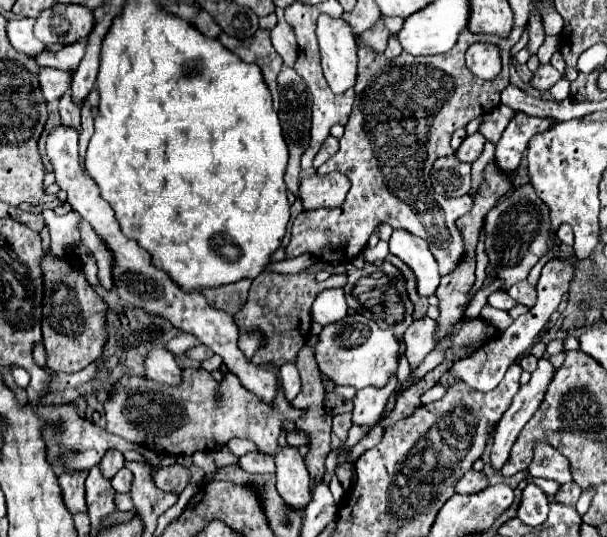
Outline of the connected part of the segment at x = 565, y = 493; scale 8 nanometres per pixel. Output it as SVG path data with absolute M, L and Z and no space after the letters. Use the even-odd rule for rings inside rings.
M567 482L559 486L559 490L553 494L553 498L561 504L577 504L577 498L581 494L581 488L575 482Z

